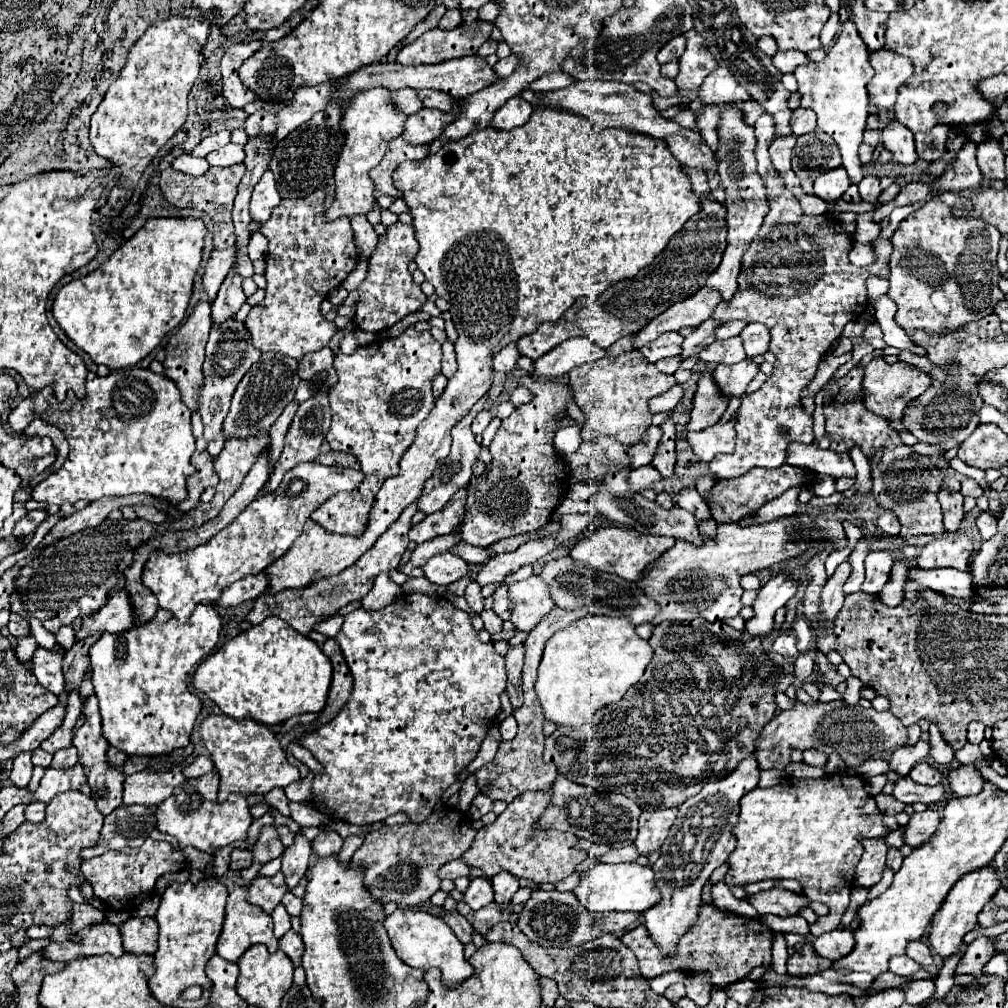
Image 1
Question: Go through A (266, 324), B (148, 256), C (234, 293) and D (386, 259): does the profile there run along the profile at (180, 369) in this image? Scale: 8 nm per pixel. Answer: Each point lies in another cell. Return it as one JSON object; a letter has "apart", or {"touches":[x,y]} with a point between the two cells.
{"A":"apart","B":{"touches":[178,326]},"C":{"touches":[210,315]},"D":"apart"}

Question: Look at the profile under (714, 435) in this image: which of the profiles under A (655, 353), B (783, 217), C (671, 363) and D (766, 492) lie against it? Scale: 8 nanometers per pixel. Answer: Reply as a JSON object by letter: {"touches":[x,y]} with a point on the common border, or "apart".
{"A":"apart","B":{"touches":[735,435]},"C":"apart","D":"apart"}

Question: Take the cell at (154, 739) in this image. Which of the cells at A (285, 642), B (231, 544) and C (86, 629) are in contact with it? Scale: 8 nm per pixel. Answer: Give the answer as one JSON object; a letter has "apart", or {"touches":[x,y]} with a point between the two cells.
{"A":{"touches":[205,659]},"B":{"touches":[190,614]},"C":{"touches":[117,633]}}

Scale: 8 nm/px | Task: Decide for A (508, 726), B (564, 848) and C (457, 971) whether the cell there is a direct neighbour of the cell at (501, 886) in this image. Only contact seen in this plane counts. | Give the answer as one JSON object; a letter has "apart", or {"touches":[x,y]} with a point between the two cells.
{"A":"apart","B":{"touches":[506,872]},"C":"apart"}

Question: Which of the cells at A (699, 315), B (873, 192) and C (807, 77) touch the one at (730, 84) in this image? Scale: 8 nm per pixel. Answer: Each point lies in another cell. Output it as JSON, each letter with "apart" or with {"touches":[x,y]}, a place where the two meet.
{"A":"apart","B":"apart","C":"apart"}

